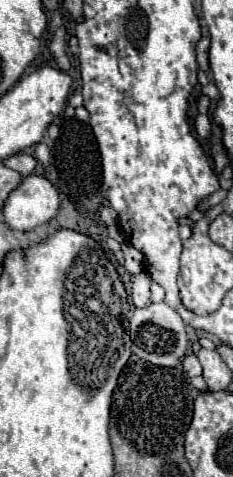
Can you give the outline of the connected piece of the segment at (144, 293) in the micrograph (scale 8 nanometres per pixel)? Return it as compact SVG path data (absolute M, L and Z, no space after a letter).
M144 270L132 278L132 302L136 308L146 308L150 304L150 282Z

